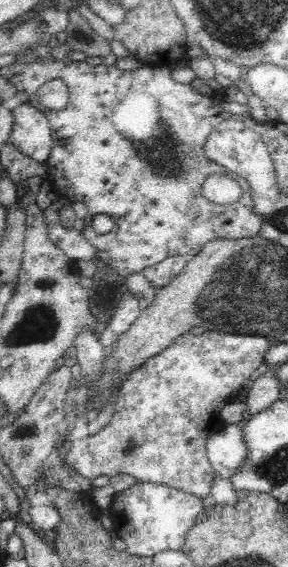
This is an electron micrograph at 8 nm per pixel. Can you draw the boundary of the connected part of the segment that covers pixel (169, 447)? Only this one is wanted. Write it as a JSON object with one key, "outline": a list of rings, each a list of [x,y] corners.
{"outline":[[[206,330],[202,335],[193,335],[193,333],[185,333],[177,338],[167,349],[158,353],[155,357],[148,359],[141,367],[138,367],[132,374],[123,382],[121,390],[118,393],[118,403],[111,420],[96,434],[88,435],[81,439],[73,440],[68,446],[64,461],[68,467],[72,467],[79,475],[85,479],[93,480],[99,475],[108,475],[109,477],[117,474],[125,474],[137,479],[139,482],[162,484],[163,486],[173,487],[185,493],[191,493],[197,497],[204,498],[210,495],[212,479],[217,476],[215,470],[210,465],[210,461],[206,456],[206,439],[207,436],[216,430],[225,427],[224,421],[221,419],[220,411],[231,401],[235,400],[243,383],[249,379],[249,376],[264,362],[264,353],[272,344],[271,339],[261,337],[259,335],[233,335],[229,333],[219,333]]]}

